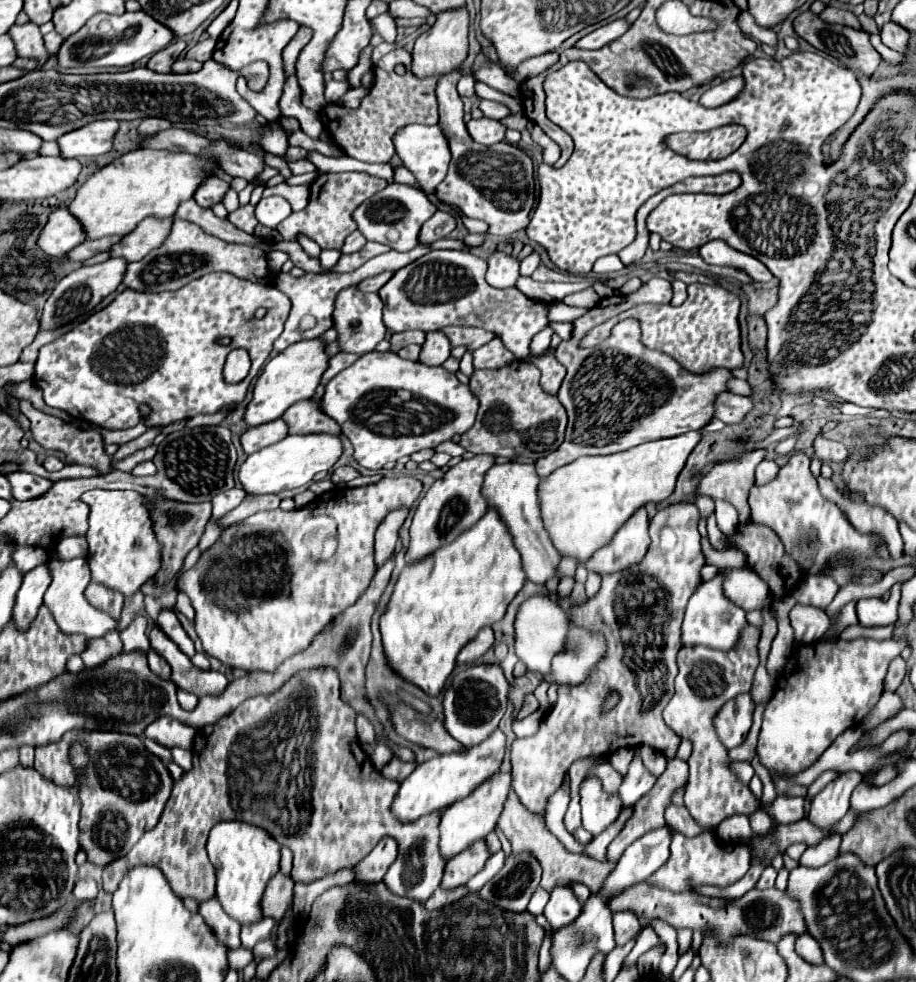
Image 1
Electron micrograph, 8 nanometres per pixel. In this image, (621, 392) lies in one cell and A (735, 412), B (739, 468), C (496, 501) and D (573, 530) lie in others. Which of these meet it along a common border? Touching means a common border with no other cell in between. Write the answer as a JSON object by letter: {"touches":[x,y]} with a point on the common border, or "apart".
{"A":{"touches":[715,400]},"B":"apart","C":{"touches":[536,471]},"D":{"touches":[621,450]}}

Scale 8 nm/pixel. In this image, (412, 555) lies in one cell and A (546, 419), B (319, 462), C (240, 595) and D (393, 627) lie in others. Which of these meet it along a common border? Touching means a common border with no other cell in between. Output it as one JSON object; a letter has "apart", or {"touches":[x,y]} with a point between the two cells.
{"A":{"touches":[486,453]},"B":"apart","C":{"touches":[418,499]},"D":{"touches":[451,542]}}

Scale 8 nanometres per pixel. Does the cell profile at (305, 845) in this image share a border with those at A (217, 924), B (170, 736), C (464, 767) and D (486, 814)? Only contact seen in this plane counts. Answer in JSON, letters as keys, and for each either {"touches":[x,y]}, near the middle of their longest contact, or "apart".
{"A":{"touches":[207,899]},"B":{"touches":[193,739]},"C":{"touches":[401,820]},"D":{"touches":[455,854]}}

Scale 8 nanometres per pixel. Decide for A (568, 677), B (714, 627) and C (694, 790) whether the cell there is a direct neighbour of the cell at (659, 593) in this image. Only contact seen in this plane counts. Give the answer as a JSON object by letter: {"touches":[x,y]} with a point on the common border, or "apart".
{"A":{"touches":[596,661]},"B":{"touches":[684,613]},"C":{"touches":[672,696]}}

